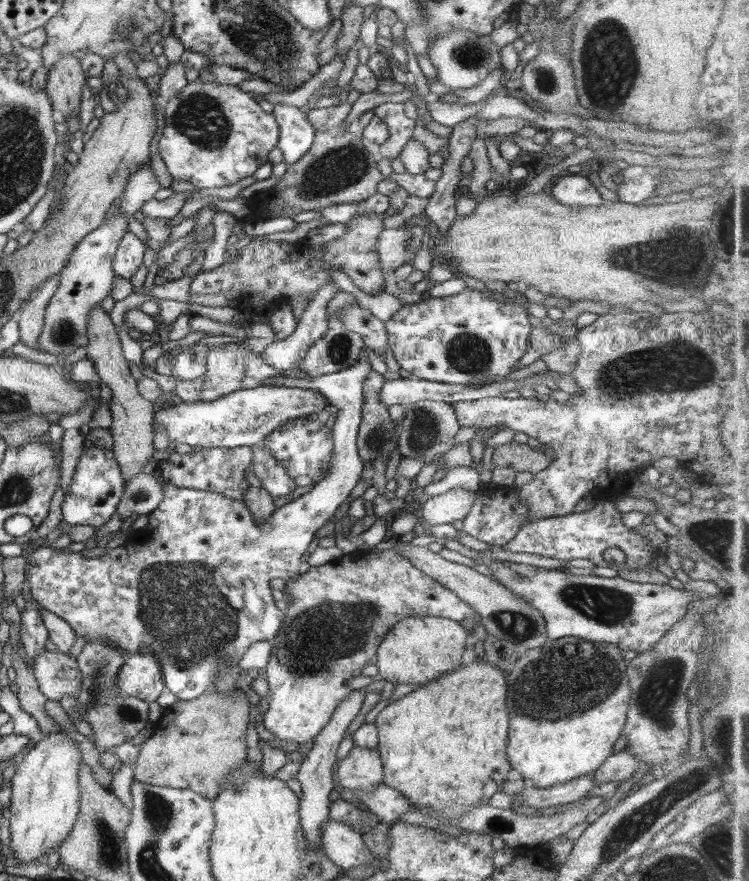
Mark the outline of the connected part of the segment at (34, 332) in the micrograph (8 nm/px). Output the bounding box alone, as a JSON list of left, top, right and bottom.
[17,274,60,349]

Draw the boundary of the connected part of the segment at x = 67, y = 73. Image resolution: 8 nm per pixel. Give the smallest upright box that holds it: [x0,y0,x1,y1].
[45,55,86,120]

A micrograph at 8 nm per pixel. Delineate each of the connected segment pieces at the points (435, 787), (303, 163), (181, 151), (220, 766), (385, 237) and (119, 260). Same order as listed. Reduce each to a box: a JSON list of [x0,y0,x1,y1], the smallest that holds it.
[[374,655,512,820],[268,128,385,218],[158,81,279,188],[132,688,250,800],[378,225,412,272],[113,229,146,281]]

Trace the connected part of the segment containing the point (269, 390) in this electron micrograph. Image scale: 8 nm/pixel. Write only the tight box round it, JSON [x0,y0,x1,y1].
[153,385,327,449]

